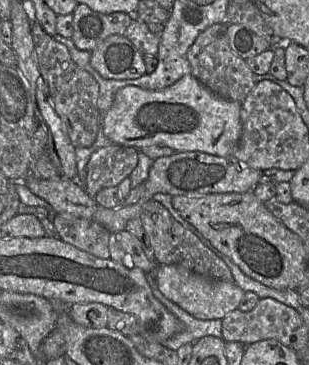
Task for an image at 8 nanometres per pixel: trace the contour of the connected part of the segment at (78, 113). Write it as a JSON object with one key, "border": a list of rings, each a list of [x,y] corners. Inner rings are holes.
{"border":[[[32,18],[30,23],[31,34],[34,42],[36,62],[39,72],[47,85],[52,104],[61,121],[65,124],[66,132],[74,147],[90,147],[94,144],[98,132],[102,129],[102,116],[98,106],[99,85],[96,80],[85,70],[76,65],[70,56],[66,46],[57,42],[54,37],[48,35],[41,25]]]}

